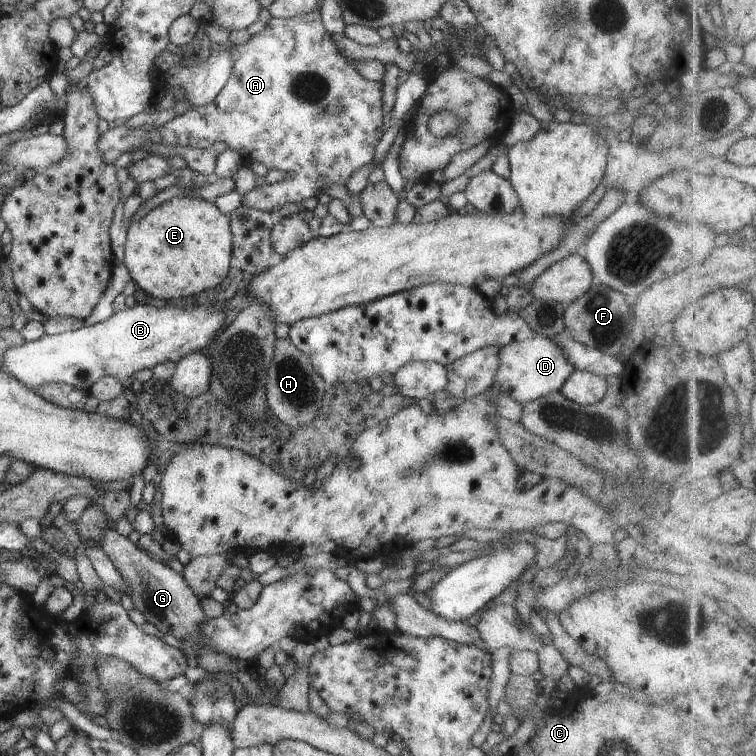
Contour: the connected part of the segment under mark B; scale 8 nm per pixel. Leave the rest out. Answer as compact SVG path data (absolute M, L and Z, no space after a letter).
M136 303L134 308L126 307L95 325L57 335L45 334L38 340L25 340L24 344L8 348L2 370L34 390L44 383L66 383L88 391L100 377L109 375L124 382L138 370L153 369L168 361L177 363L188 353L205 351L204 348L218 339L227 327L224 318L224 304L182 308Z

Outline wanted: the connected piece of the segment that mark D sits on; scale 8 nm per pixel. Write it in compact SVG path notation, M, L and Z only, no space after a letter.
M542 335L508 343L499 348L497 357L499 365L494 373L493 385L521 404L559 391L576 370L575 366L567 361L561 346Z

